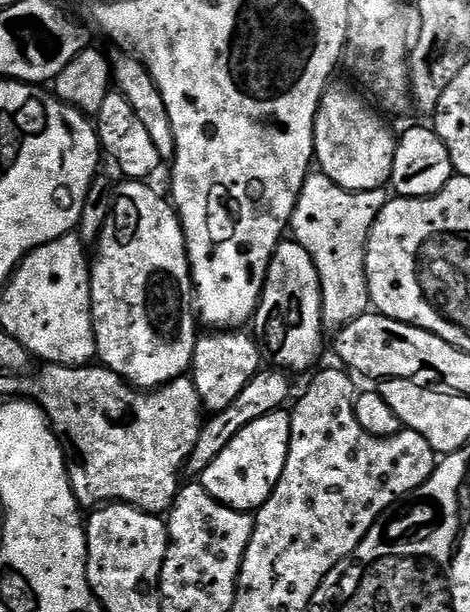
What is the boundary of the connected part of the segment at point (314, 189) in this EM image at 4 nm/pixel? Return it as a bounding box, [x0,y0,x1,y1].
[291,173,387,329]

